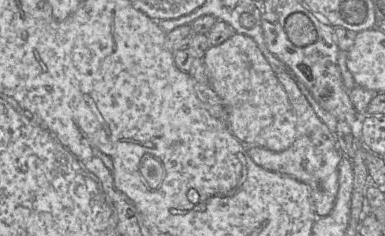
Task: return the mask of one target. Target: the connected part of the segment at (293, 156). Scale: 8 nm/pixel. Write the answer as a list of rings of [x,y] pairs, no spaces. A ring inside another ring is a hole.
[[[289,70],[279,72],[278,79],[287,93],[296,118],[295,139],[288,149],[281,152],[274,152],[259,146],[249,146],[248,154],[258,166],[293,177],[306,184],[310,189],[315,215],[321,218],[330,214],[336,201],[339,188],[338,166],[342,153],[338,147],[335,133],[317,116]]]

